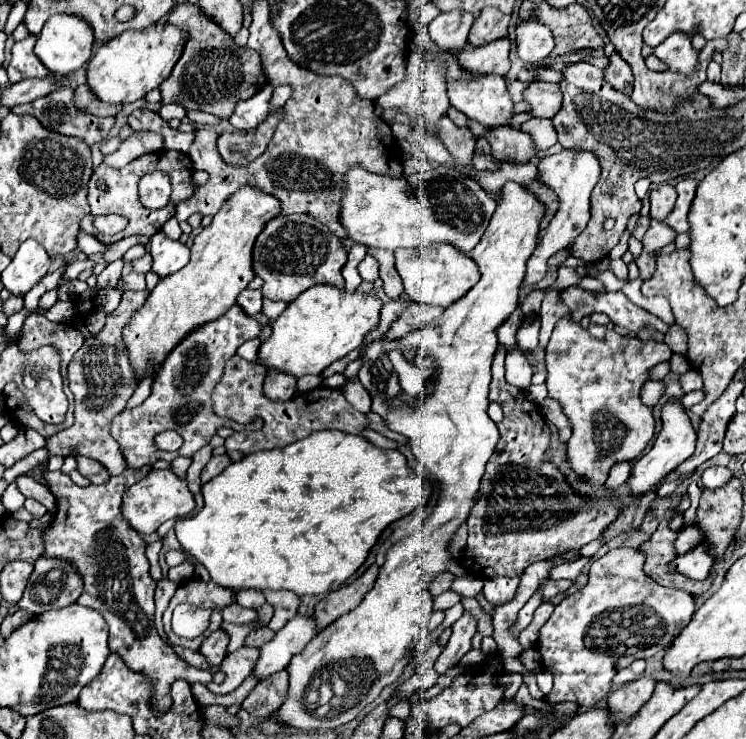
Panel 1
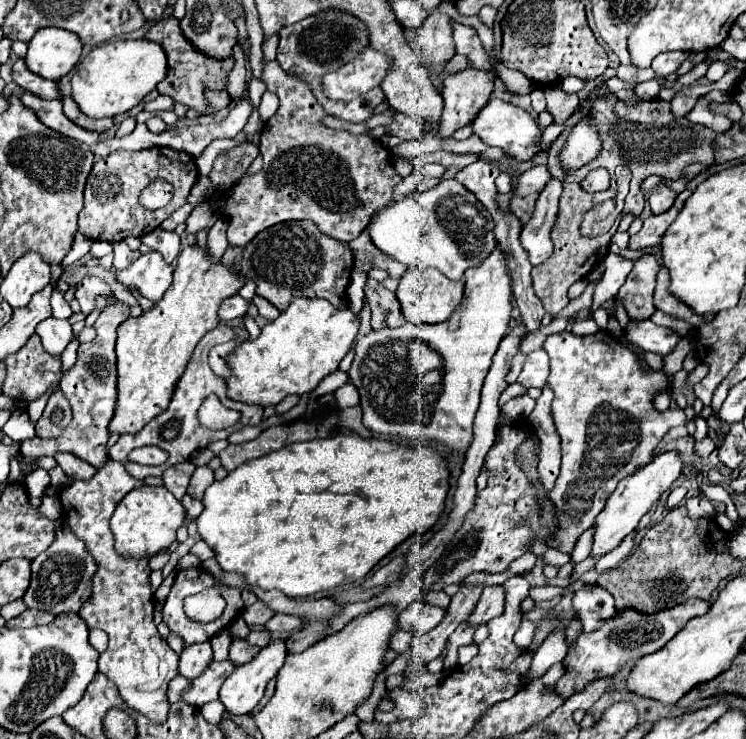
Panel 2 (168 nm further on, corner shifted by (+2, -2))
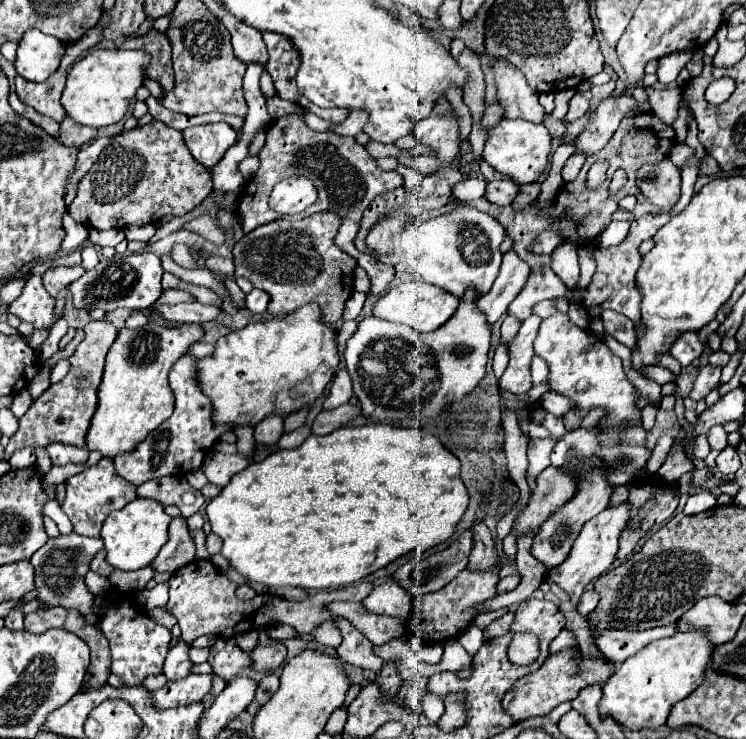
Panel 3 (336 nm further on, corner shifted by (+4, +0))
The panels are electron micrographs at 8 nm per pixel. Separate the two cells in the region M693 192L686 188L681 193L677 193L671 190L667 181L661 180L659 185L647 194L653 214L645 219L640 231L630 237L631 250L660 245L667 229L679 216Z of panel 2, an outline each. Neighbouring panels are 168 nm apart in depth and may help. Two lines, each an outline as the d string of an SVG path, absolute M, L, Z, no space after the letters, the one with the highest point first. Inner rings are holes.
M661 180L659 185L647 194L648 204L654 215L665 213L672 207L678 193L668 186L667 181Z
M686 188L681 193L678 193L672 207L667 209L665 213L659 215L652 214L651 217L647 217L640 231L630 237L629 247L631 250L660 245L667 229L669 229L669 226L671 226L677 216L679 216L688 197L691 196L693 192L691 189Z

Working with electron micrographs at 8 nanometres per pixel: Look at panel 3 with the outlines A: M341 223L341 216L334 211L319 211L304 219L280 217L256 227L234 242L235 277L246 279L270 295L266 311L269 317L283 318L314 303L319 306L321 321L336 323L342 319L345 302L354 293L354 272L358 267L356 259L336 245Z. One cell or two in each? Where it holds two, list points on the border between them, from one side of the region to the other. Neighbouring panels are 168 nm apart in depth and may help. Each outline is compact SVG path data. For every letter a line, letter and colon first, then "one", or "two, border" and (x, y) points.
A: one

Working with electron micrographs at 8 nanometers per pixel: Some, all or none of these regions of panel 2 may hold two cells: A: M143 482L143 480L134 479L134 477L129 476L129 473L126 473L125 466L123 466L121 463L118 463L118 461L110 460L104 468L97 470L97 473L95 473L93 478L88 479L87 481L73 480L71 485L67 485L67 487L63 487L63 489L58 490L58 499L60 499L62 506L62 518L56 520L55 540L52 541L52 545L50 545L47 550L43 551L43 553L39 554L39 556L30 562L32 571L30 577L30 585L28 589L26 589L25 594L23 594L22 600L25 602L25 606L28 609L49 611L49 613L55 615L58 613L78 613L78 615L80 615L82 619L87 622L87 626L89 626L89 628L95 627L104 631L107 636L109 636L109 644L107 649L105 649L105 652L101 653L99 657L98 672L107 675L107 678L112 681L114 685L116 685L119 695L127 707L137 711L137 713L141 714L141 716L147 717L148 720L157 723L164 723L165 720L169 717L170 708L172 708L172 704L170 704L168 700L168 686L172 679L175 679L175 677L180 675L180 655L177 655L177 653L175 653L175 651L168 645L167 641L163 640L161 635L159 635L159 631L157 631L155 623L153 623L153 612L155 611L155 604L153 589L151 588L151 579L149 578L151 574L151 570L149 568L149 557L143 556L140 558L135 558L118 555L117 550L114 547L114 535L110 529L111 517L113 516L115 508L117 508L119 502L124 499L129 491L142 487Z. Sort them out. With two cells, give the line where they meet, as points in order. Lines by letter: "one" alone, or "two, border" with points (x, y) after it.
A: two, border (63, 517), (96, 564), (91, 592), (78, 612)

